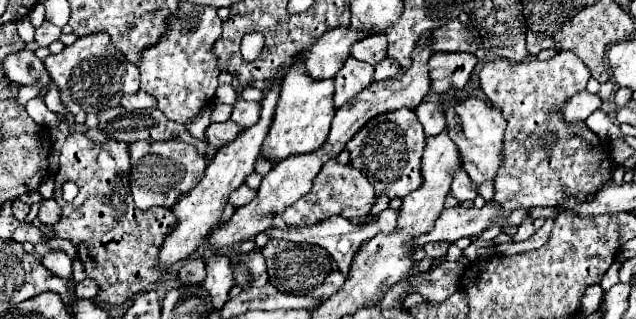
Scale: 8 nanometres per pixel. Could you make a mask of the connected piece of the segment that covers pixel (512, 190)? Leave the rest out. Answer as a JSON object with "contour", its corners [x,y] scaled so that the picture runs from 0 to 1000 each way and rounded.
{"contour":[[[877,160],[868,185],[849,191],[821,191],[821,197],[802,197],[802,191],[774,191],[764,197],[755,223],[755,273],[770,317],[774,335],[786,342],[799,398],[792,423],[792,517],[786,524],[786,542],[777,567],[780,611],[777,630],[792,649],[792,668],[802,668],[814,643],[824,649],[874,649],[893,618],[903,618],[909,630],[918,630],[928,605],[943,599],[950,580],[962,567],[962,524],[965,505],[959,492],[959,448],[943,436],[934,411],[925,404],[918,379],[893,386],[887,379],[887,361],[881,361],[881,342],[887,323],[896,317],[906,292],[912,292],[928,248],[928,229],[921,204],[899,172],[899,160]]]}

